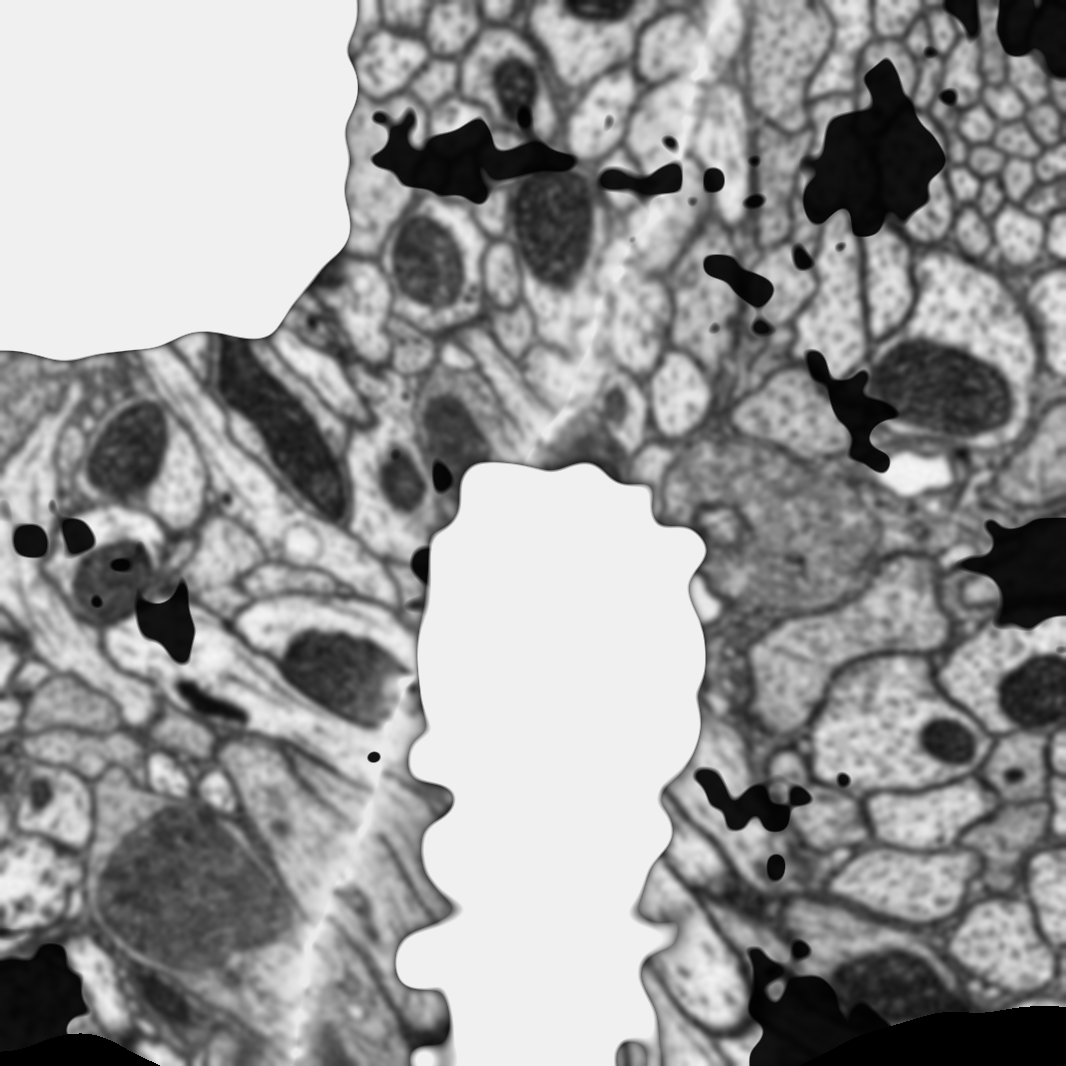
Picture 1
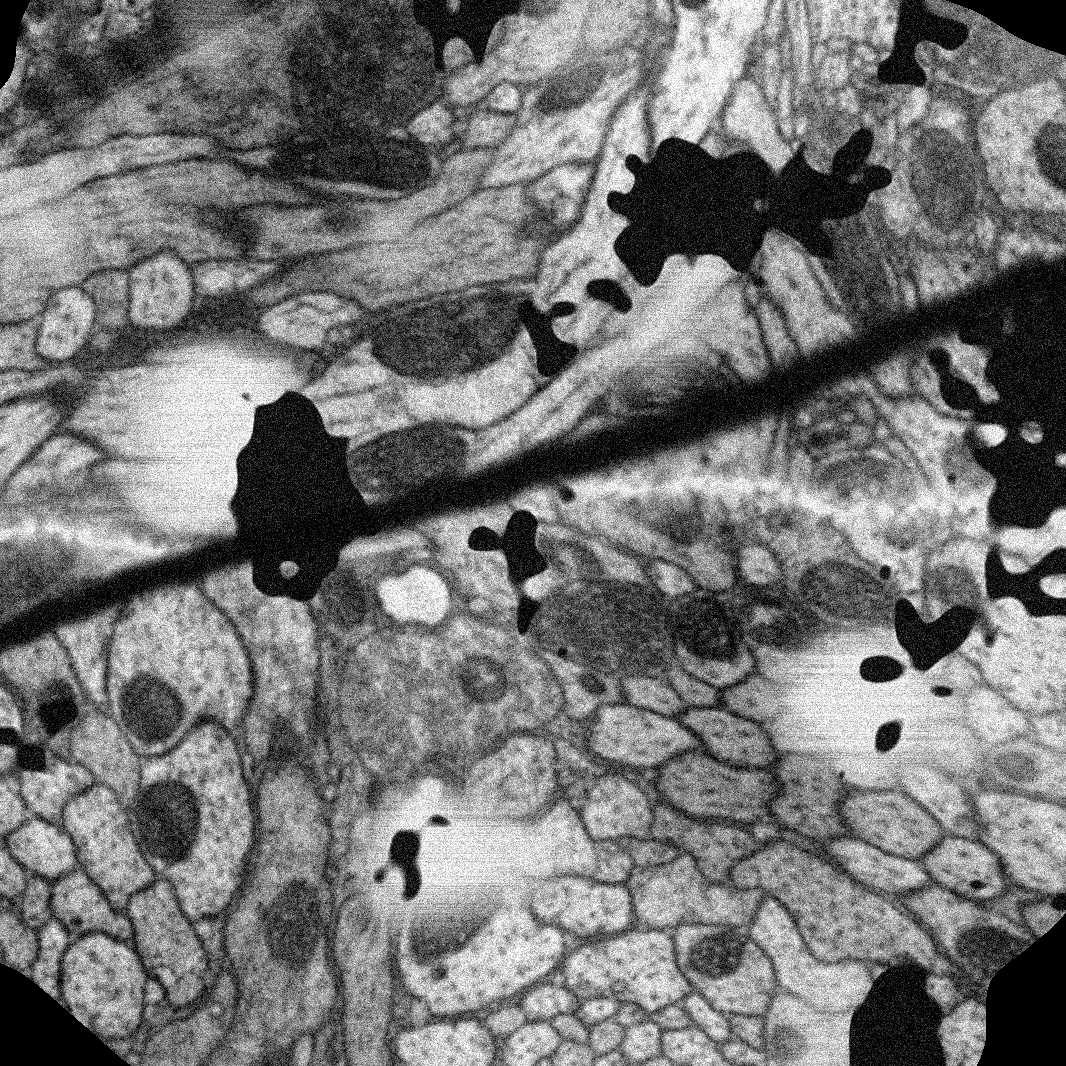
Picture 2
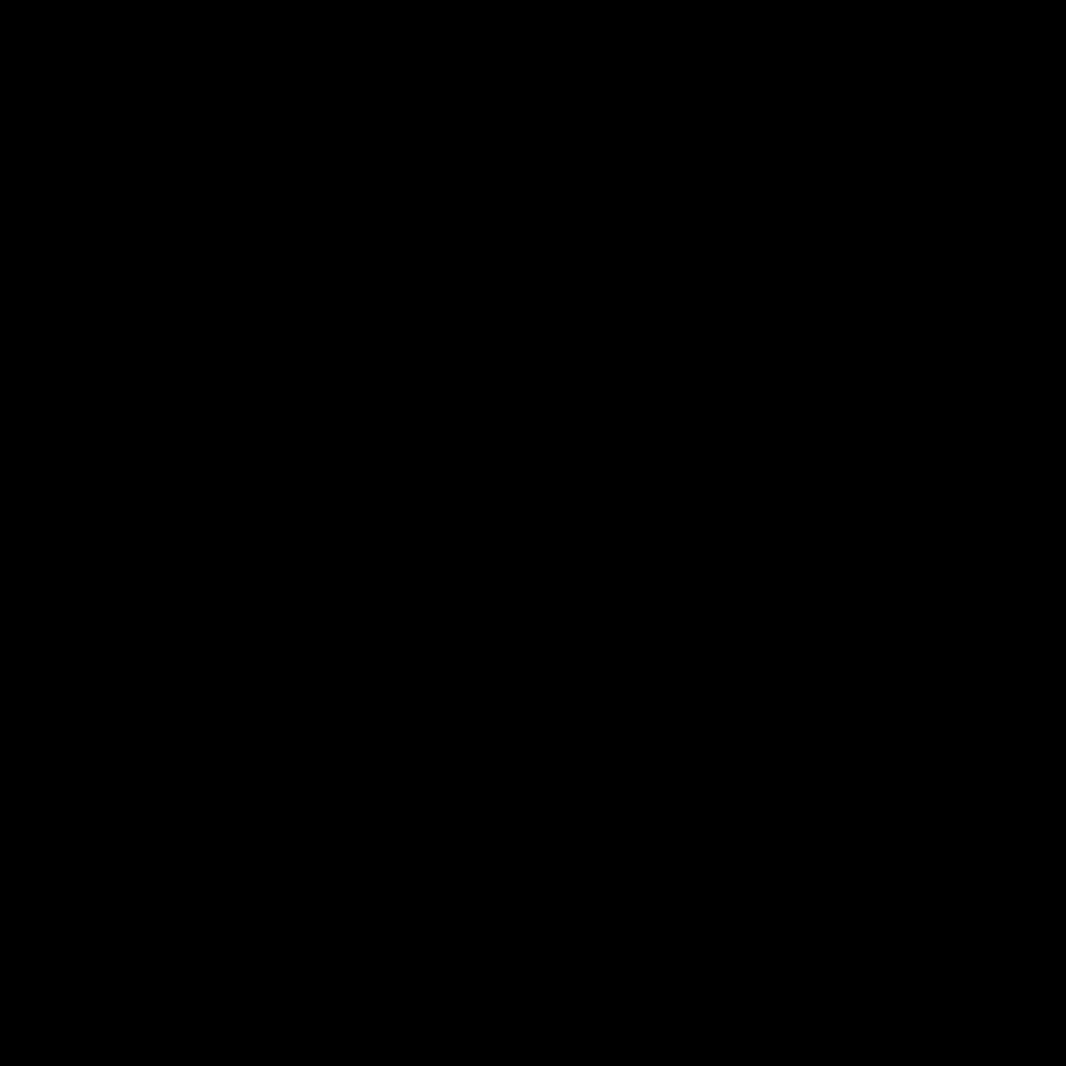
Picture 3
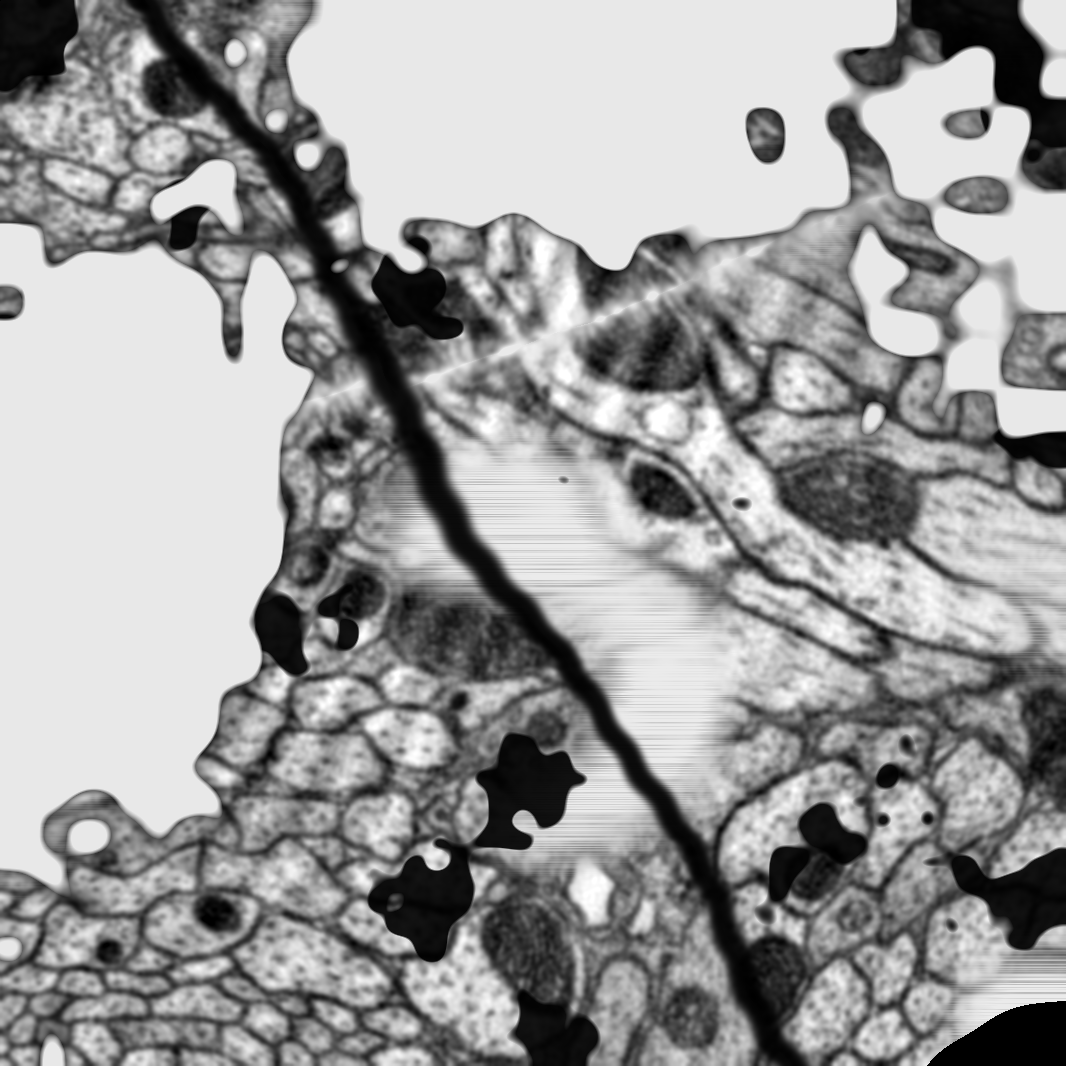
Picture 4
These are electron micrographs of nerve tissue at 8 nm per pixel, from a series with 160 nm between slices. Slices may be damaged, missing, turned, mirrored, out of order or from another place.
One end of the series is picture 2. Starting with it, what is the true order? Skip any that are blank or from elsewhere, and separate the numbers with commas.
2, 4, 1

